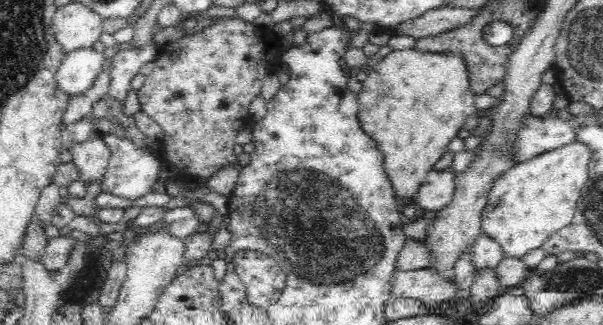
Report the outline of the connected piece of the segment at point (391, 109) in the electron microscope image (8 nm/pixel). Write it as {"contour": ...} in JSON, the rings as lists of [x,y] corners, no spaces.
{"contour":[[[414,46],[403,50],[392,49],[368,72],[361,92],[356,96],[359,121],[364,131],[376,139],[378,148],[384,152],[384,169],[394,186],[396,197],[414,197],[434,163],[448,151],[448,144],[462,129],[466,119],[481,114],[475,106],[476,94],[471,90],[466,62],[458,50],[440,53],[420,51]]]}

